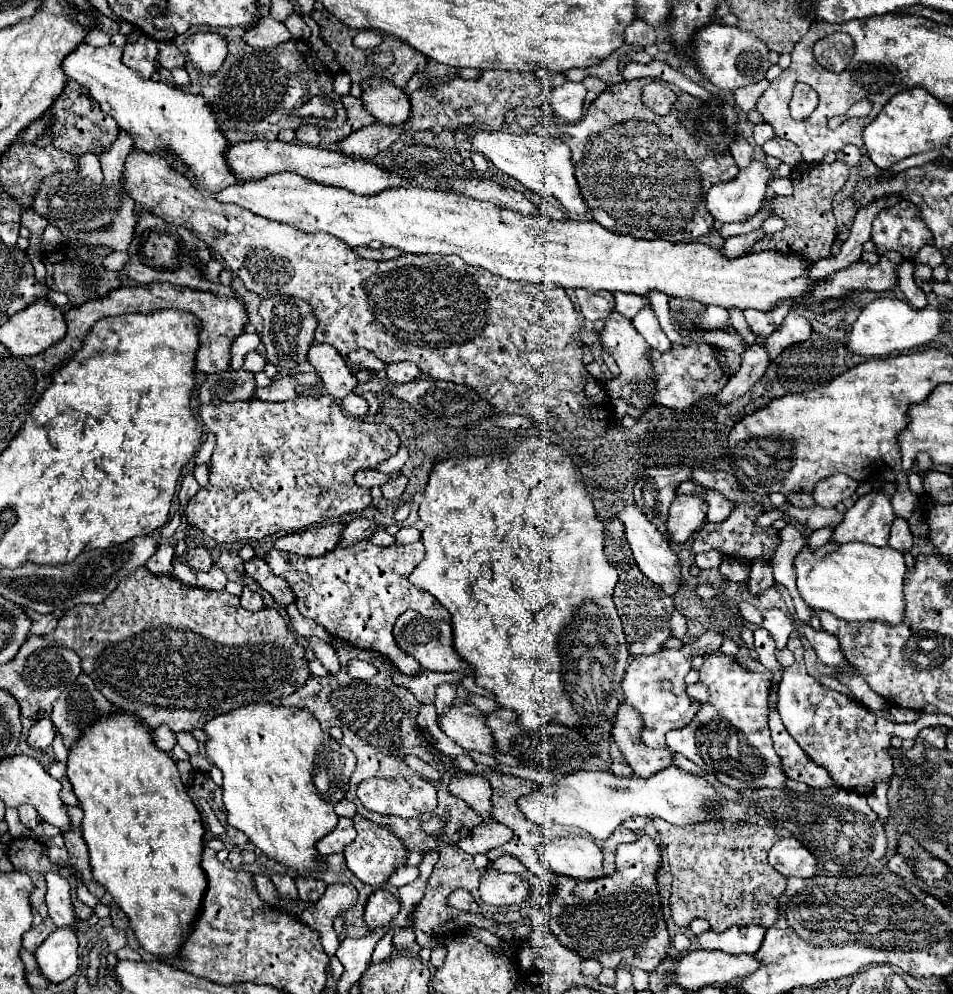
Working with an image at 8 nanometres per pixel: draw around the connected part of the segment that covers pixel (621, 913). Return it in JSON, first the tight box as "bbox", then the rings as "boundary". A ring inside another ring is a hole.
{"bbox":[550,836,670,972],"boundary":[[[642,836],[638,842],[620,844],[616,850],[616,872],[592,882],[576,882],[556,874],[556,892],[550,896],[550,928],[554,936],[582,958],[596,958],[604,968],[630,964],[652,972],[668,954],[670,936],[658,894],[658,870],[662,866],[660,846]]]}

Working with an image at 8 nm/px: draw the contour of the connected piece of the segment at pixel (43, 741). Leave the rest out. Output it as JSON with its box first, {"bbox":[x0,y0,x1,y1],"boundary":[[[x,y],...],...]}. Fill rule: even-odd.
{"bbox":[28,718,56,752],"boundary":[[[42,718],[42,720],[38,720],[38,722],[32,724],[30,734],[28,734],[28,744],[32,748],[44,752],[46,748],[52,746],[54,738],[56,738],[56,730],[54,730],[52,720],[50,718]]]}

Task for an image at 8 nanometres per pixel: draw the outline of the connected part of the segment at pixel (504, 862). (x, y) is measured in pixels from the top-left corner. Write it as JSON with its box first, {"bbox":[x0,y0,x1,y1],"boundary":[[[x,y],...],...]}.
{"bbox":[492,856,539,889],"boundary":[[[500,856],[496,862],[492,862],[492,868],[498,870],[498,872],[510,872],[510,874],[518,874],[527,880],[532,889],[538,883],[539,879],[532,874],[530,871],[526,870],[514,856]]]}

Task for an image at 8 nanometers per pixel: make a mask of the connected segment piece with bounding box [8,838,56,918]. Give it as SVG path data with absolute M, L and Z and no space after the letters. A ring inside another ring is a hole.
M18 838L10 842L8 858L18 872L24 872L32 878L34 890L30 894L30 906L46 918L48 912L44 904L44 892L46 892L44 874L50 870L56 870L56 866L48 858L48 846L36 838L28 838L28 840Z

